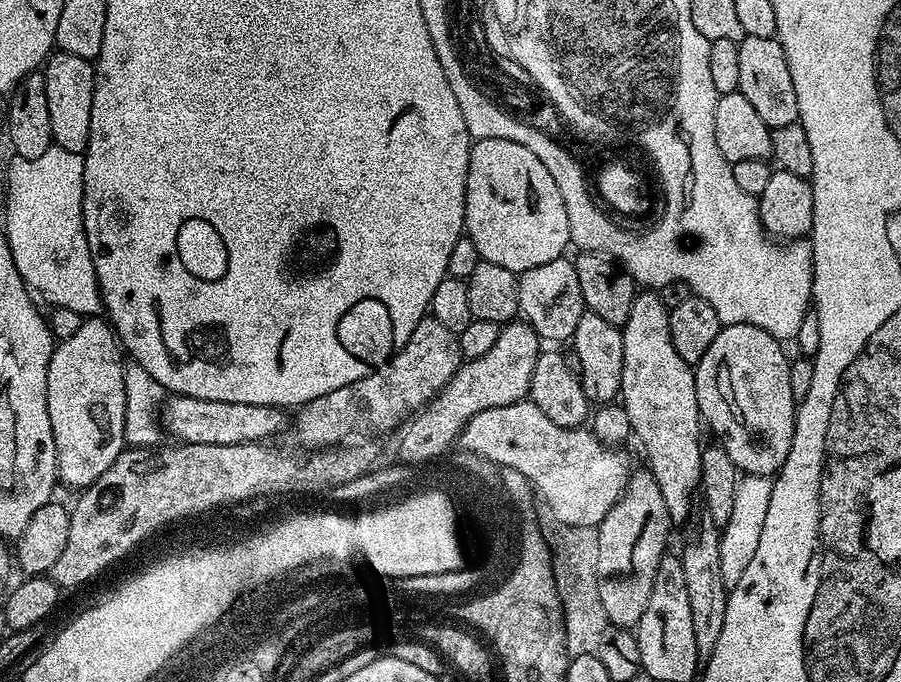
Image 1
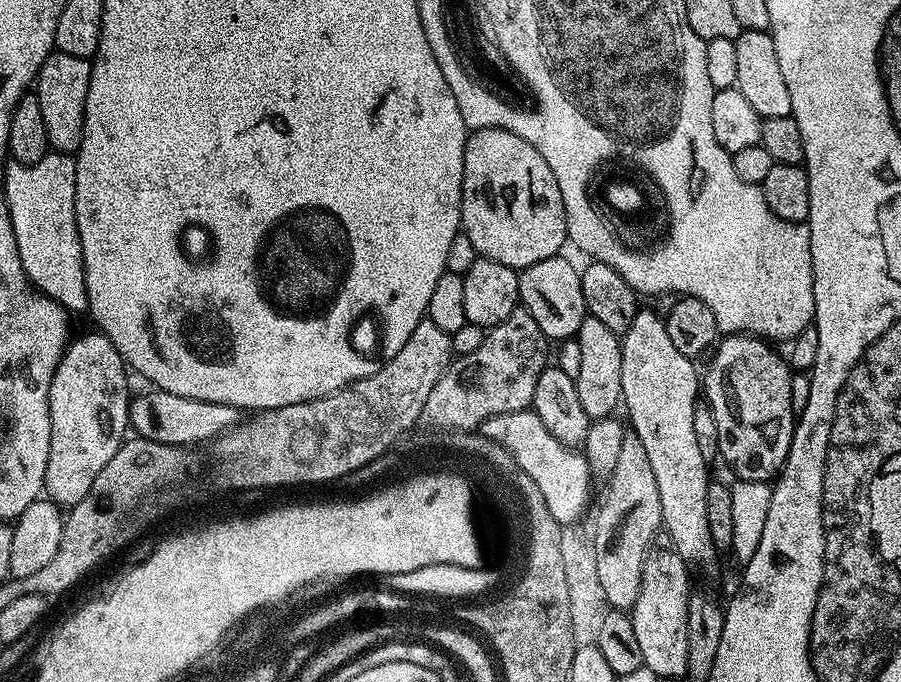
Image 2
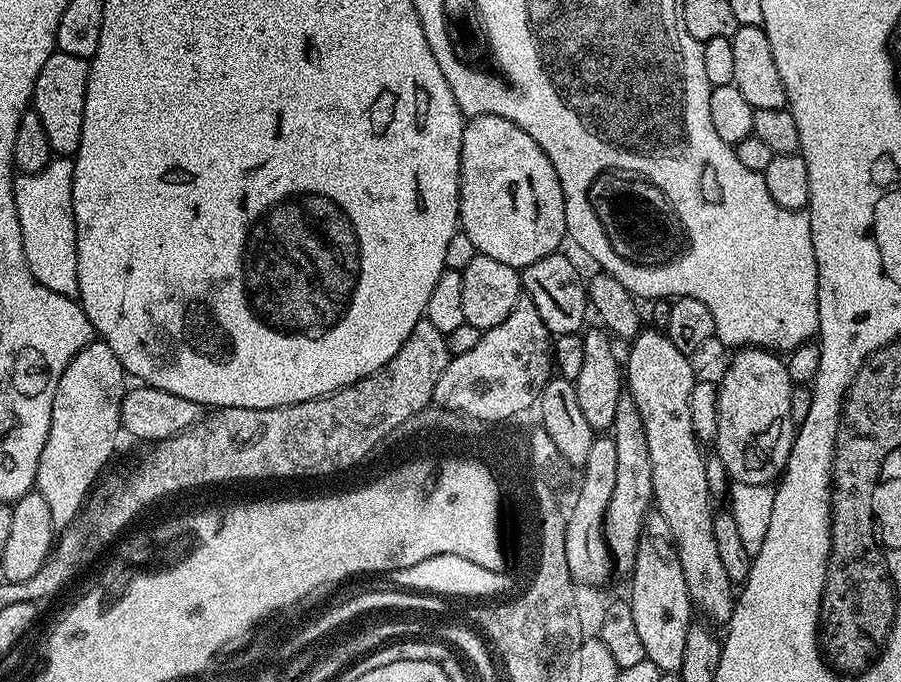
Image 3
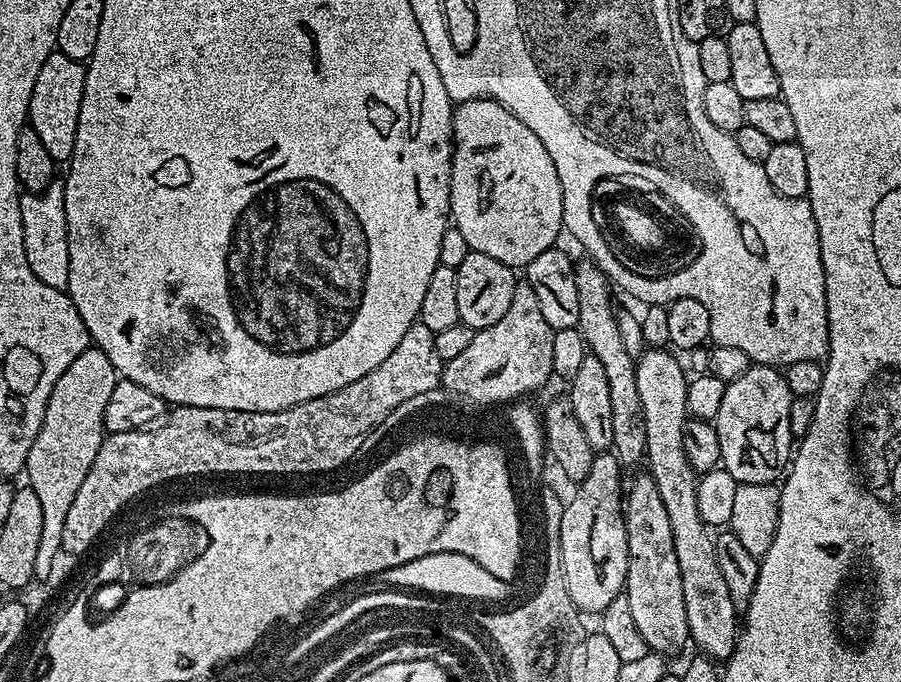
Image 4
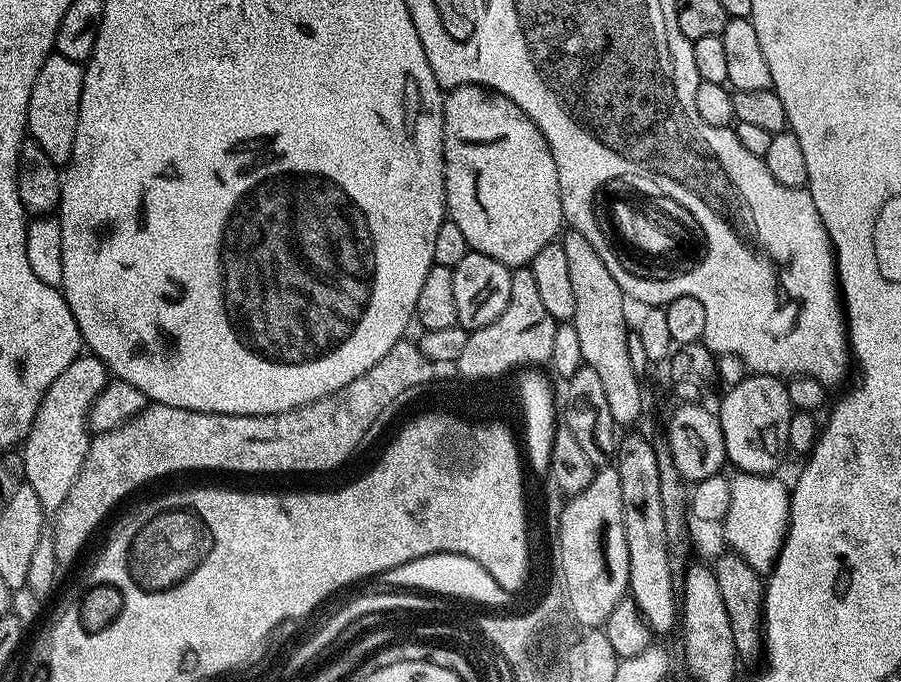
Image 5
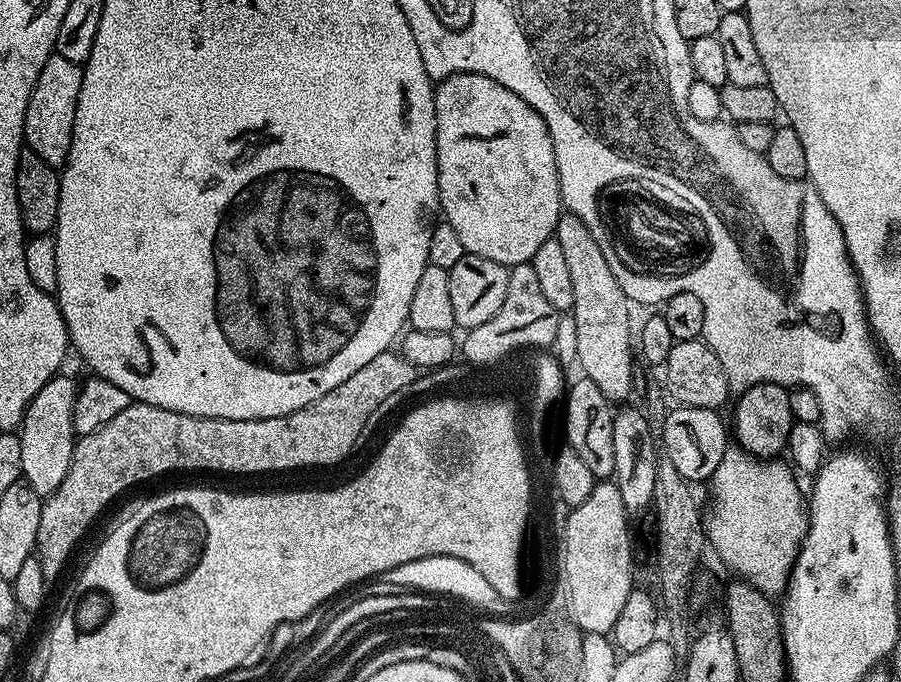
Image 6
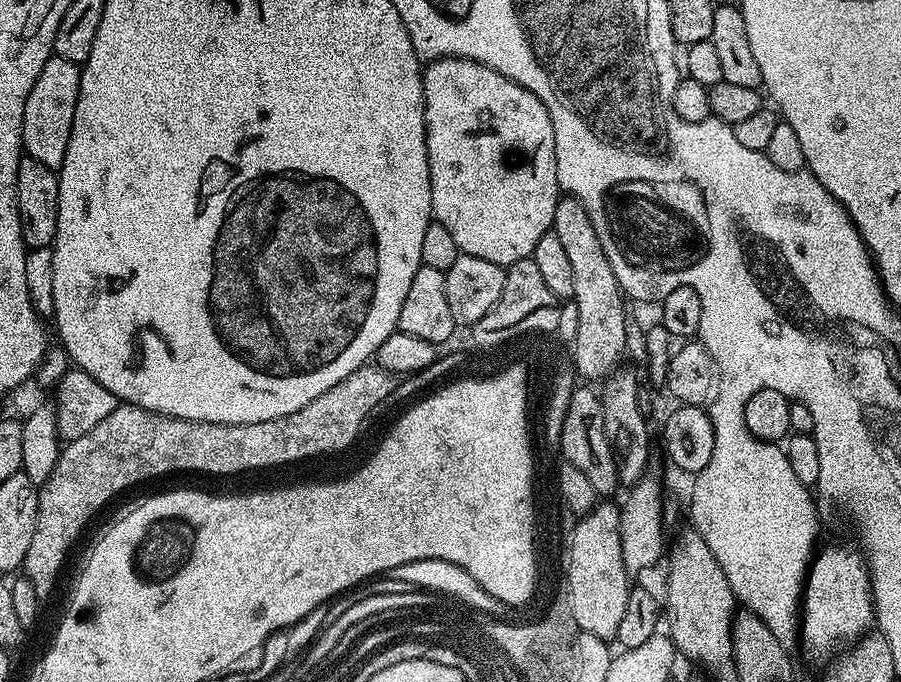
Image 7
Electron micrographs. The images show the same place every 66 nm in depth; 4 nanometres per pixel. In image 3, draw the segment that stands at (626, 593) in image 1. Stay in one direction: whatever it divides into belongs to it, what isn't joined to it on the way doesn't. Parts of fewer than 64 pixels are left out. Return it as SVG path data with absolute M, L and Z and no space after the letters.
M622 394L618 398L610 435L614 440L618 470L615 471L615 487L610 497L609 508L605 511L603 534L615 571L628 574L634 566L640 532L644 528L644 519L648 517L654 501L652 499L650 446L646 446L646 426L642 426L642 414L638 414L638 406L634 406L632 397L627 394Z

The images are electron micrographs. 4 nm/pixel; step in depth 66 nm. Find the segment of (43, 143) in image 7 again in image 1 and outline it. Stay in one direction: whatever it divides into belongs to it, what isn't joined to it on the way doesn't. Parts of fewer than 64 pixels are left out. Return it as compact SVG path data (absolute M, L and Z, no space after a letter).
M53 51L43 65L46 82L46 103L50 106L50 126L53 145L62 150L84 153L88 148L90 110L96 85L96 69L93 61L78 58L78 54Z

